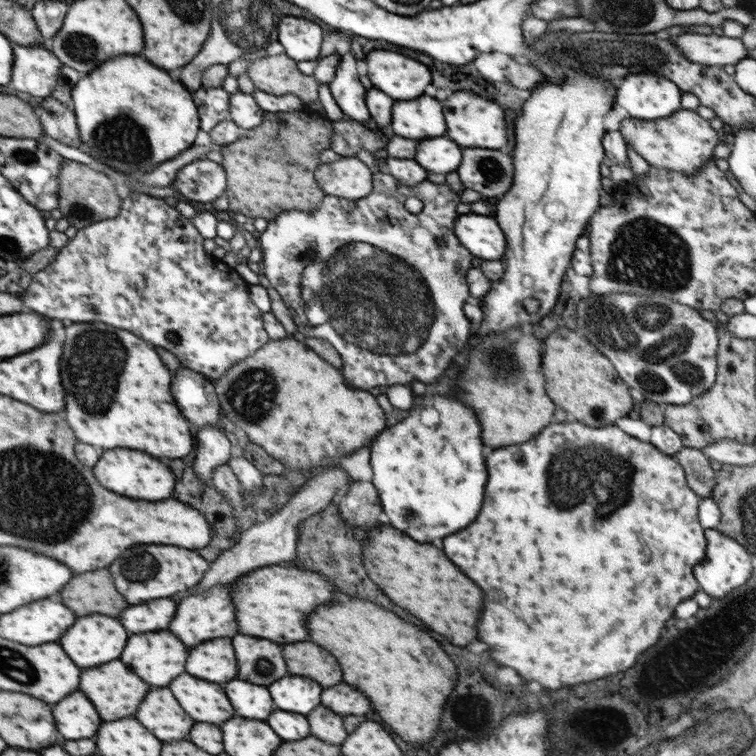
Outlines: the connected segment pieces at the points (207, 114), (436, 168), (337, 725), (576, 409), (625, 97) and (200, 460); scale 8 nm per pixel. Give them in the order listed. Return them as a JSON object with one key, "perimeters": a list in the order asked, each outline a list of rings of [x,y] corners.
{"perimeters":[[[[222,87],[205,88],[192,92],[193,101],[199,113],[200,128],[204,132],[209,132],[220,122],[231,119],[229,112],[229,100],[231,94]]],[[[430,138],[418,146],[414,156],[426,172],[446,174],[459,167],[462,160],[462,148],[448,138]]],[[[318,706],[314,708],[308,716],[308,724],[310,724],[310,734],[320,738],[322,742],[328,744],[342,744],[346,738],[346,730],[342,726],[342,718],[338,714],[334,714],[332,710]]],[[[558,328],[550,334],[542,352],[542,366],[546,374],[546,394],[556,406],[572,414],[578,422],[588,426],[614,425],[618,418],[628,415],[635,402],[630,387],[614,370],[612,362],[600,354],[588,340],[576,336],[568,328]]],[[[629,74],[618,84],[615,103],[622,106],[631,118],[654,121],[680,110],[683,93],[664,76]]],[[[204,425],[196,434],[196,454],[194,457],[194,473],[206,481],[212,482],[212,473],[218,466],[227,464],[231,458],[232,445],[220,425]]]]}

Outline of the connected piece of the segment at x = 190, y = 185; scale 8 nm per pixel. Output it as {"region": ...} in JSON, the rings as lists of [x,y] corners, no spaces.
{"region":[[[202,158],[183,166],[173,183],[187,200],[213,202],[226,190],[226,174],[220,164]]]}

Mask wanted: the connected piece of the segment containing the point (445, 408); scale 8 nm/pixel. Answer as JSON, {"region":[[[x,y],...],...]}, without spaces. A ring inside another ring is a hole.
{"region":[[[453,362],[447,372],[436,380],[436,383],[427,384],[426,392],[430,390],[434,392],[422,396],[420,404],[412,406],[408,416],[404,416],[394,426],[388,426],[372,444],[372,454],[370,454],[372,456],[370,464],[374,470],[372,484],[380,496],[382,510],[388,514],[390,524],[394,528],[402,530],[416,542],[432,542],[436,538],[450,536],[458,532],[460,528],[466,528],[478,516],[482,500],[484,500],[484,486],[486,486],[488,472],[486,472],[486,462],[482,454],[484,446],[480,442],[480,424],[470,408],[450,398],[450,390],[452,390],[450,376],[454,374],[450,370],[454,366],[460,368],[462,363],[454,364]],[[424,408],[434,408],[440,414],[438,422],[422,422],[420,414]]]}

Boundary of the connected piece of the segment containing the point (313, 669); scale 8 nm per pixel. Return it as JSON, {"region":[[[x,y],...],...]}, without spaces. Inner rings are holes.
{"region":[[[312,642],[286,644],[283,656],[286,658],[286,668],[290,670],[290,674],[308,676],[318,684],[338,684],[342,680],[338,662],[334,660],[332,670],[332,656]]]}

